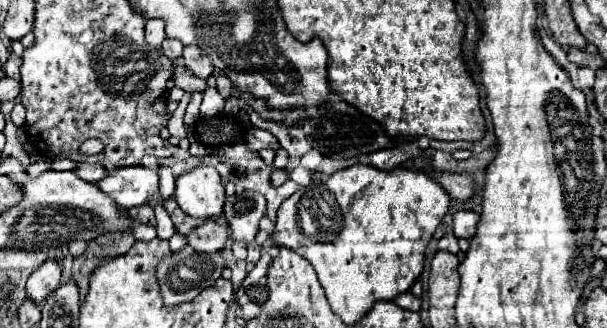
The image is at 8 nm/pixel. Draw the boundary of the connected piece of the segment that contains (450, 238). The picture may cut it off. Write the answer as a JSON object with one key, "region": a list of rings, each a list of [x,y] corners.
{"region":[[[452,232],[440,238],[438,248],[440,248],[440,250],[448,250],[448,252],[452,252],[452,254],[458,254],[458,250],[460,250],[460,248],[458,248],[458,240],[456,240],[456,236],[454,236]]]}

